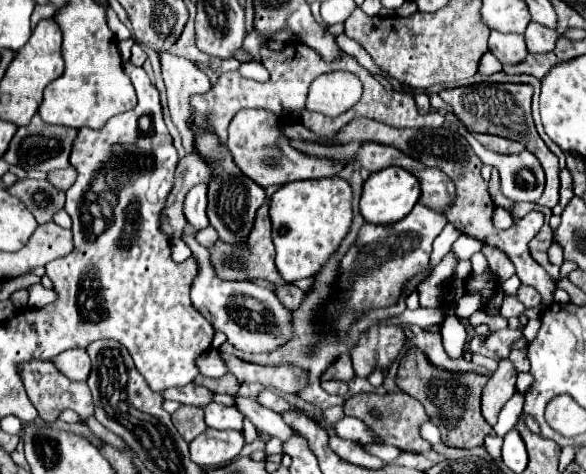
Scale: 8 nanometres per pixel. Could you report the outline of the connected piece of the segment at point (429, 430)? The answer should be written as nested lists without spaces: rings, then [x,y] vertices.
[[[425,423],[425,425],[421,425],[421,435],[423,435],[431,445],[435,445],[435,443],[441,441],[439,429],[437,429],[433,423]]]

